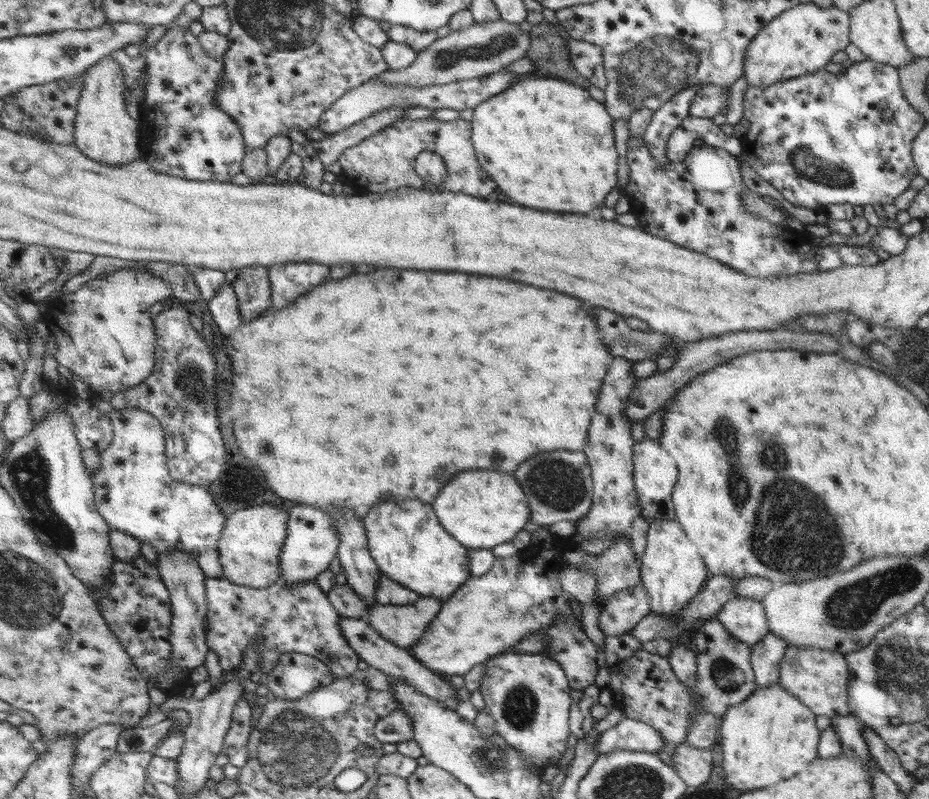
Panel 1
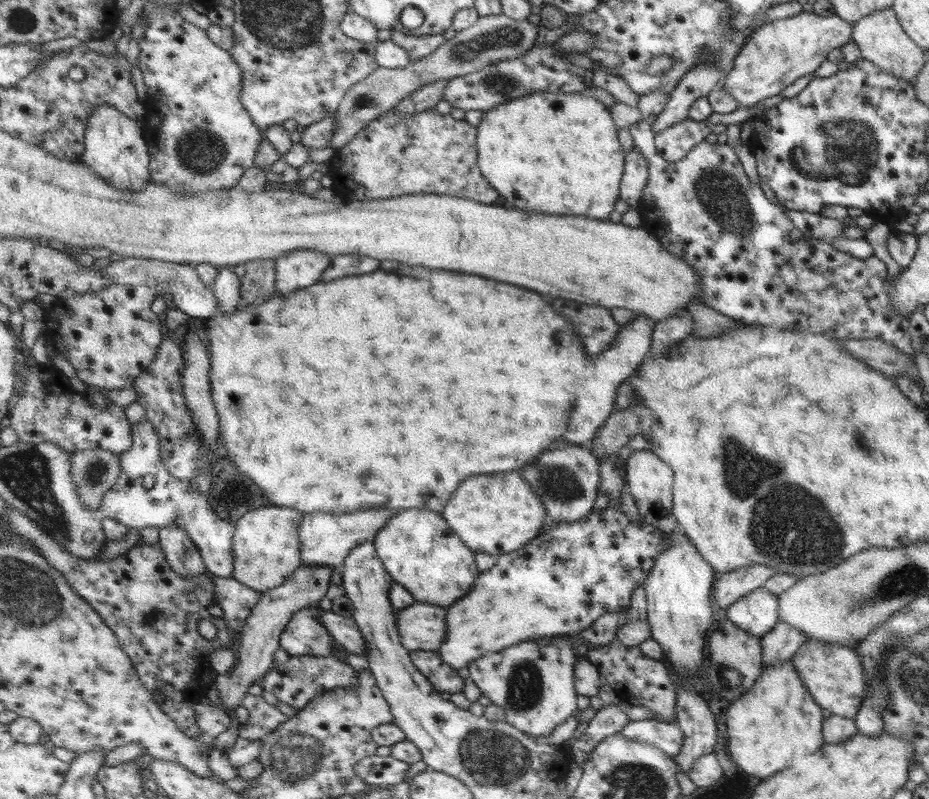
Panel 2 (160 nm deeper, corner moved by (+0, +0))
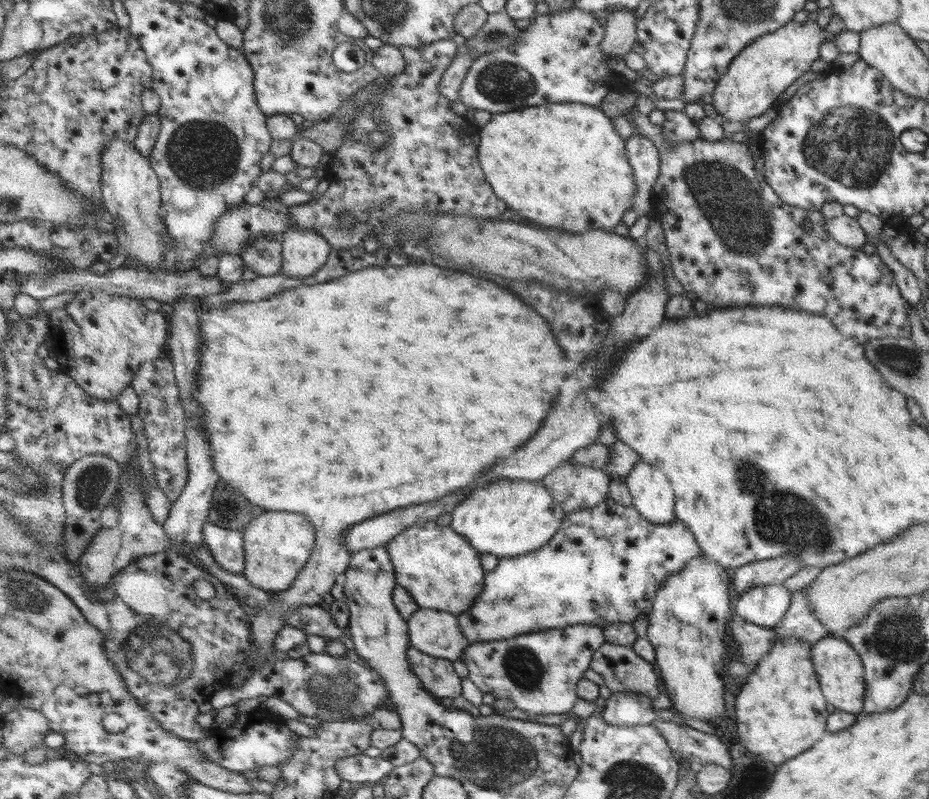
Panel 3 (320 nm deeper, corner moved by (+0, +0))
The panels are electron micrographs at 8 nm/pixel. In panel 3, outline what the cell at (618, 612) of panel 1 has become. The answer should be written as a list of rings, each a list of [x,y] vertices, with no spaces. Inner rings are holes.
[[[580,624],[571,625],[565,628],[548,628],[547,630],[542,630],[539,632],[523,633],[519,636],[514,636],[513,638],[508,638],[507,640],[494,640],[491,642],[480,642],[472,644],[467,648],[467,653],[463,654],[463,657],[459,661],[463,662],[468,670],[468,677],[485,693],[491,694],[496,698],[507,698],[513,702],[516,708],[519,708],[523,712],[527,712],[531,716],[543,716],[543,714],[563,714],[573,710],[573,706],[579,702],[580,696],[578,695],[578,684],[583,674],[589,670],[591,663],[593,663],[595,652],[602,644],[606,643],[606,636],[604,633],[604,627],[597,626],[595,624]]]

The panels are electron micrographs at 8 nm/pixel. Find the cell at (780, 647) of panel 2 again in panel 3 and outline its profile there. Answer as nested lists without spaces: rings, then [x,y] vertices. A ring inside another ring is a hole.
[[[803,589],[790,594],[788,609],[773,630],[777,639],[797,639],[808,645],[829,636],[827,629],[816,619]]]

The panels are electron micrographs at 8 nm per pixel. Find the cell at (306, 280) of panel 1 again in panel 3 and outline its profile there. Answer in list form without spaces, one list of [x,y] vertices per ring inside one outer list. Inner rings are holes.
[[[305,228],[285,231],[282,236],[283,268],[291,278],[302,279],[319,271],[329,260],[332,246],[316,231]]]

